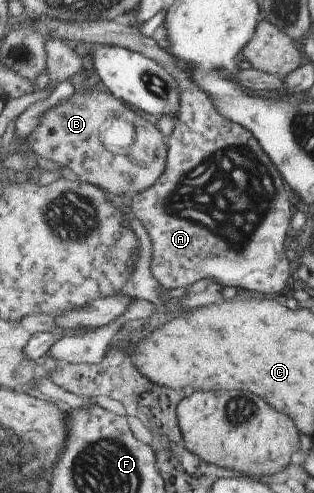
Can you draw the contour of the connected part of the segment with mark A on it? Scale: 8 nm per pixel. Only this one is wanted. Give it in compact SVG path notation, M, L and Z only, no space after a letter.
M192 87L180 95L177 123L168 137L167 170L146 191L135 194L130 213L147 230L152 243L151 273L165 289L192 287L200 280L214 279L220 285L254 293L283 293L292 267L286 255L286 237L292 223L290 185L282 179L258 138L244 125L220 115L206 91Z

